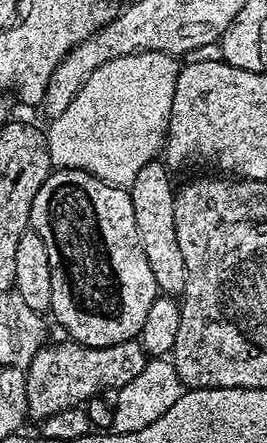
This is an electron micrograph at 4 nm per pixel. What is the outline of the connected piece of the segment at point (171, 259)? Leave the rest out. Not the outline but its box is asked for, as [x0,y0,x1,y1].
[128,161,187,297]

